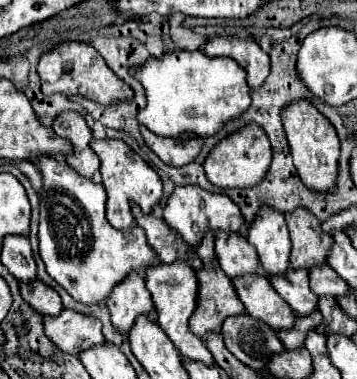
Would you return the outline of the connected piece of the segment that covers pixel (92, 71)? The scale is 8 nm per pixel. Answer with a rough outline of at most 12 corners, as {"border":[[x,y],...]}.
{"border":[[63,43],[39,61],[45,95],[99,105],[131,101],[89,43]]}

